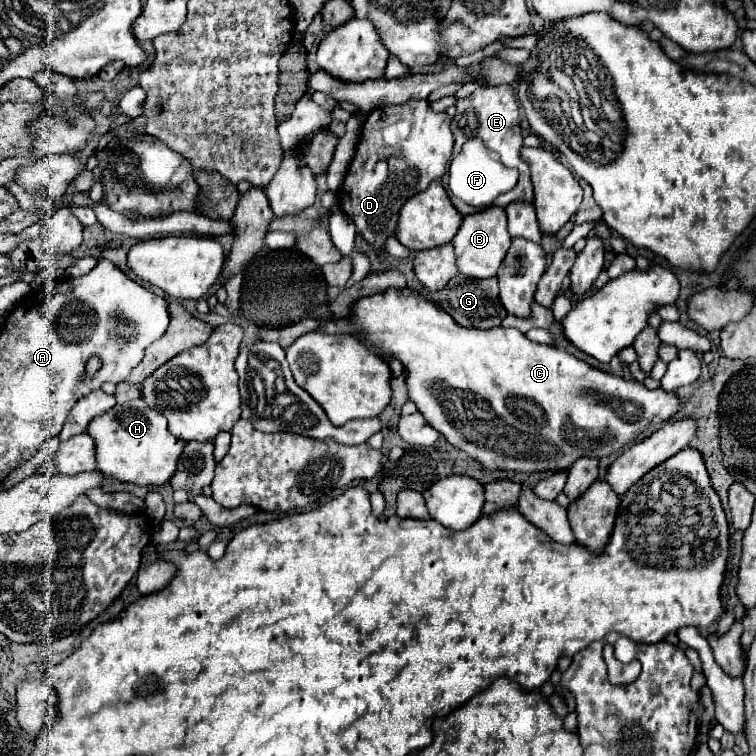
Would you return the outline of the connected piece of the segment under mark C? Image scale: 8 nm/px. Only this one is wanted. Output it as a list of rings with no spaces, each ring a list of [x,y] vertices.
[[[386,289],[384,293],[374,293],[374,295],[360,297],[350,305],[348,319],[354,325],[354,335],[358,335],[358,339],[364,345],[368,345],[368,349],[372,349],[376,355],[390,355],[390,357],[402,361],[404,381],[406,381],[406,387],[408,387],[408,399],[416,403],[418,411],[424,415],[424,419],[434,429],[438,429],[452,447],[468,453],[472,459],[480,461],[486,469],[504,469],[504,471],[522,471],[522,473],[558,471],[558,469],[568,469],[578,457],[598,457],[598,459],[602,459],[602,457],[608,457],[608,455],[616,453],[618,449],[622,449],[630,441],[634,441],[650,425],[668,421],[678,411],[678,399],[676,399],[674,393],[662,393],[660,389],[650,391],[638,381],[626,381],[626,379],[616,377],[612,373],[604,373],[600,369],[594,369],[592,365],[576,359],[574,355],[570,355],[570,353],[566,353],[562,349],[530,341],[518,329],[502,329],[502,327],[474,329],[474,327],[462,327],[460,323],[450,319],[450,315],[446,311],[442,311],[436,303],[424,299],[414,289]]]

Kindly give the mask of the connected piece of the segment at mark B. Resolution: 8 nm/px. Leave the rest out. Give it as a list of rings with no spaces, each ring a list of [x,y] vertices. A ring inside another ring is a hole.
[[[488,207],[464,217],[456,237],[452,239],[458,271],[470,277],[494,277],[506,251],[510,249],[510,241],[512,239],[506,229],[506,211],[502,207]]]

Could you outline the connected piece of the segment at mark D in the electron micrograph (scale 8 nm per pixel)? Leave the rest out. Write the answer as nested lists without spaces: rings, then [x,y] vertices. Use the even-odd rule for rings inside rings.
[[[410,99],[394,109],[368,113],[356,155],[338,191],[344,213],[368,243],[384,249],[386,237],[394,235],[402,203],[446,173],[446,163],[452,159],[452,143],[448,113],[432,111],[426,99]]]

